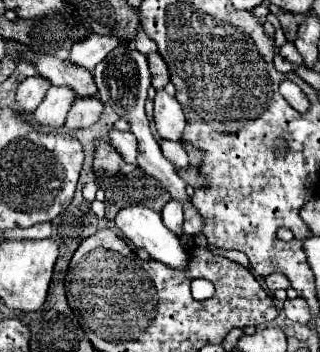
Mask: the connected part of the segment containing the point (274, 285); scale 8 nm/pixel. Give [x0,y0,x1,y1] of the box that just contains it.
[265,273,291,291]

